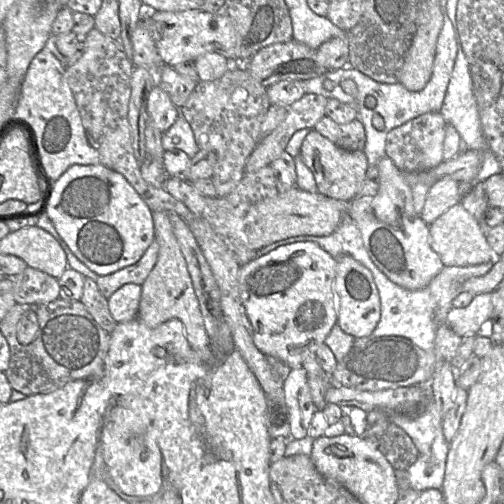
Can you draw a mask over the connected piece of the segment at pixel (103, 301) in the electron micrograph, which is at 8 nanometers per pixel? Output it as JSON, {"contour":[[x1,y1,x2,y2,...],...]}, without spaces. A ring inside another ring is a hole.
{"contour":[[84,277,80,301,100,327,108,333,113,332,118,323,109,311,108,300,101,294,97,283,92,278]]}

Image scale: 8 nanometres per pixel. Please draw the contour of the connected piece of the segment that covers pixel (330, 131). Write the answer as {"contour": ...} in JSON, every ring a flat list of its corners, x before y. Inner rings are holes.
{"contour":[[325,115,315,124,314,129,344,150,364,150,366,134,363,124,357,119,350,123,338,124]]}

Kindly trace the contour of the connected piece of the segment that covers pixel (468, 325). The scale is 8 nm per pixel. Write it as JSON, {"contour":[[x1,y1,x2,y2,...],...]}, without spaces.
{"contour":[[492,293,478,294,464,308,451,307,446,323,460,337,476,336,482,324,491,318,492,312]]}

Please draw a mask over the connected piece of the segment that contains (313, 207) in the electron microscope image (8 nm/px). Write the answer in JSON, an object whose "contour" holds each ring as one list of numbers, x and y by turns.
{"contour":[[293,187,276,197,266,198,253,205,245,218,248,246,260,250,274,242,302,235,326,236,332,234,348,214,350,201,340,201,318,193]]}

